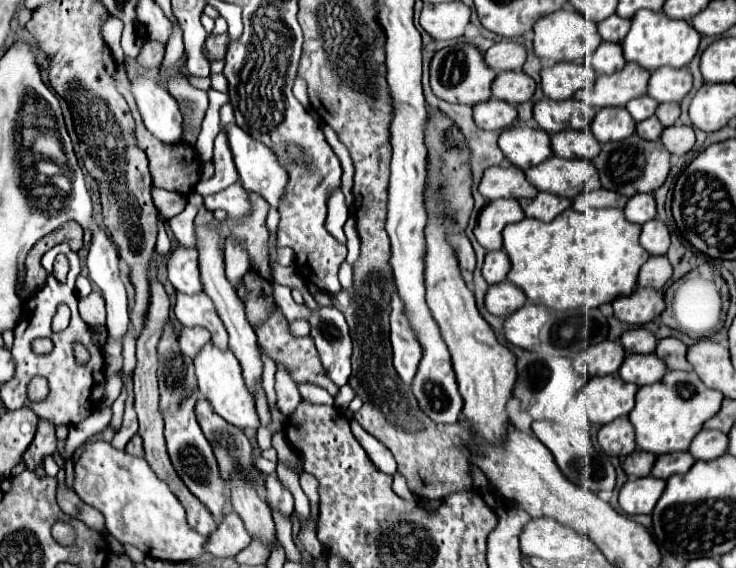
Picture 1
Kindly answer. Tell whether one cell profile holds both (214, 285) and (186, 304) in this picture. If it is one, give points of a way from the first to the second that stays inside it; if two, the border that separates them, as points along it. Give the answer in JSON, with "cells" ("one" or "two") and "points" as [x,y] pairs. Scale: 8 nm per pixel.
{"cells":"two","points":[[204,292],[213,301],[215,311],[225,326],[228,333],[228,348]]}

